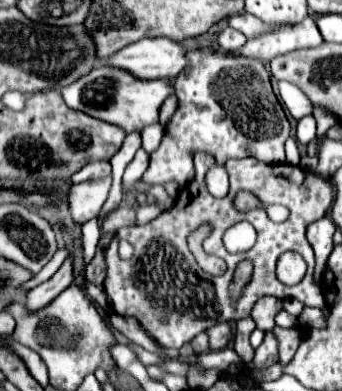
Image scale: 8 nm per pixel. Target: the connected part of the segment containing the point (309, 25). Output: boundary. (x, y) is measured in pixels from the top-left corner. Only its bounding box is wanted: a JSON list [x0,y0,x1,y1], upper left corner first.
[235,18,323,62]

